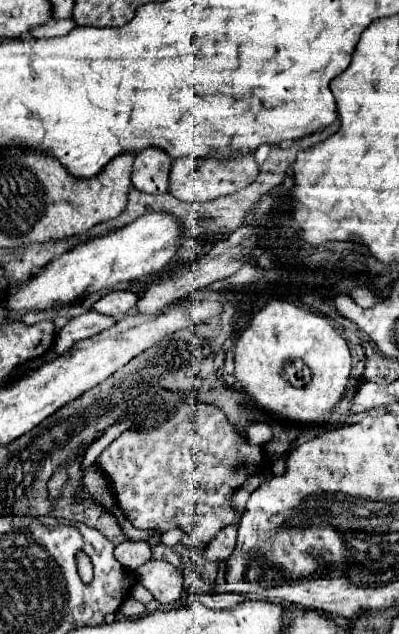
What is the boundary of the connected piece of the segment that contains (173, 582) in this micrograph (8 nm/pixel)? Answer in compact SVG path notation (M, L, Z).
M150 560L136 570L138 582L146 586L160 604L170 604L184 590L184 572L164 560Z

